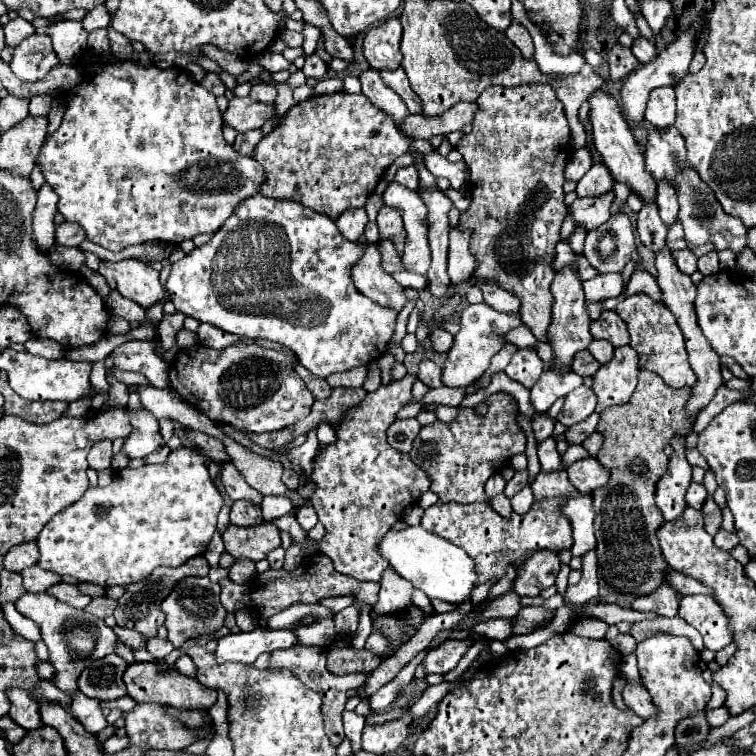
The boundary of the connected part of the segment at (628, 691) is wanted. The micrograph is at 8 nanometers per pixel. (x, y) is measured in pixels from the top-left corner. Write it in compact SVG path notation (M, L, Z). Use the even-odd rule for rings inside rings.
M628 681L624 691L622 691L622 697L624 697L624 703L634 711L638 713L638 717L650 717L656 713L656 707L652 705L652 699L648 695L648 691L640 685L640 683L634 683L634 681Z

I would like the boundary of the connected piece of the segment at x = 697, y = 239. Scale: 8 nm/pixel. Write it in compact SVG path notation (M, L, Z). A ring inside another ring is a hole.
M648 127L648 143L646 143L644 155L646 155L646 169L654 175L654 179L668 179L676 187L678 203L680 203L678 217L680 217L684 233L686 233L686 243L688 245L712 243L716 251L730 249L732 253L740 255L744 251L744 247L748 245L748 239L746 239L748 227L740 219L730 217L720 209L720 203L716 201L712 189L688 165L686 145L684 145L682 135L674 127L668 127L664 131Z

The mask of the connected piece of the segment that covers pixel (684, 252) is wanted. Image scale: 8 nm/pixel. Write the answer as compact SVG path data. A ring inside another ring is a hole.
M672 249L670 251L672 253L672 259L676 261L676 267L682 271L682 273L688 273L688 275L692 275L698 267L696 267L696 257L694 257L694 253L690 251L690 249L680 249L680 251L676 251L676 249Z

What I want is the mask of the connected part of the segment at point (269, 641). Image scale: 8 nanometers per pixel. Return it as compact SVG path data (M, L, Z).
M256 627L254 631L248 633L238 633L238 635L226 635L218 639L218 649L216 649L216 661L236 661L236 663L254 663L258 655L266 651L276 651L276 649L288 649L294 647L296 633L290 629L268 629L268 627Z

